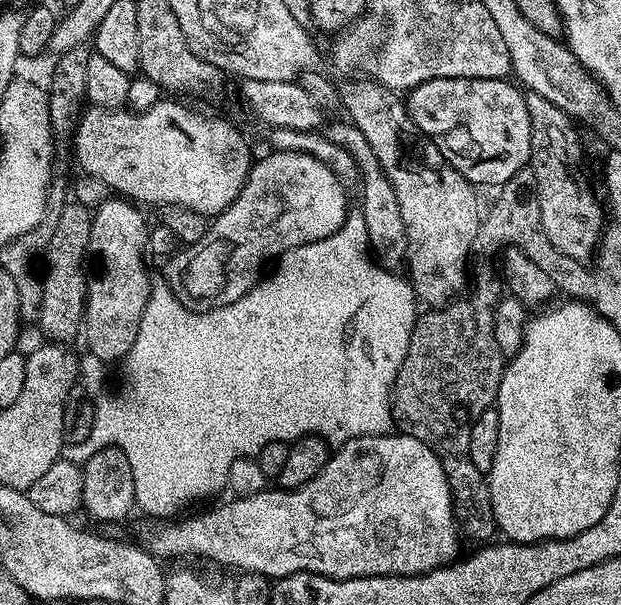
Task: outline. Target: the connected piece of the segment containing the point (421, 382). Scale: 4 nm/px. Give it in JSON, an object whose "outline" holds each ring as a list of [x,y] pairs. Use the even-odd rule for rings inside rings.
{"outline":[[[482,275],[475,279],[473,276],[472,283],[468,293],[445,304],[441,309],[427,310],[427,315],[422,313],[415,318],[414,332],[408,341],[404,365],[400,365],[394,378],[394,386],[390,388],[390,413],[393,426],[401,434],[414,435],[416,441],[424,441],[428,449],[438,454],[444,477],[448,481],[450,496],[454,498],[454,518],[458,520],[461,534],[465,538],[467,535],[470,539],[490,541],[496,535],[490,485],[484,472],[472,465],[472,457],[468,453],[468,433],[476,417],[495,406],[500,389],[504,357],[500,353],[500,345],[496,345],[494,332],[494,307],[500,295],[499,292],[485,291],[482,288],[486,283]]]}

